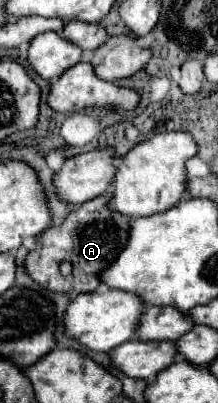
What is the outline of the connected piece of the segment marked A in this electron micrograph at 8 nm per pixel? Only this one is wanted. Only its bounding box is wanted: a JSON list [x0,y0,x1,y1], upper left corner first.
[25,192,131,294]

